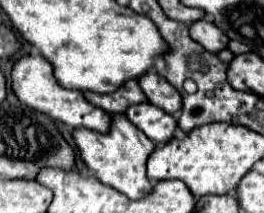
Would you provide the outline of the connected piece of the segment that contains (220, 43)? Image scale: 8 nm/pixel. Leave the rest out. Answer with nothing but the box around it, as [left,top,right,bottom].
[189,19,229,55]

